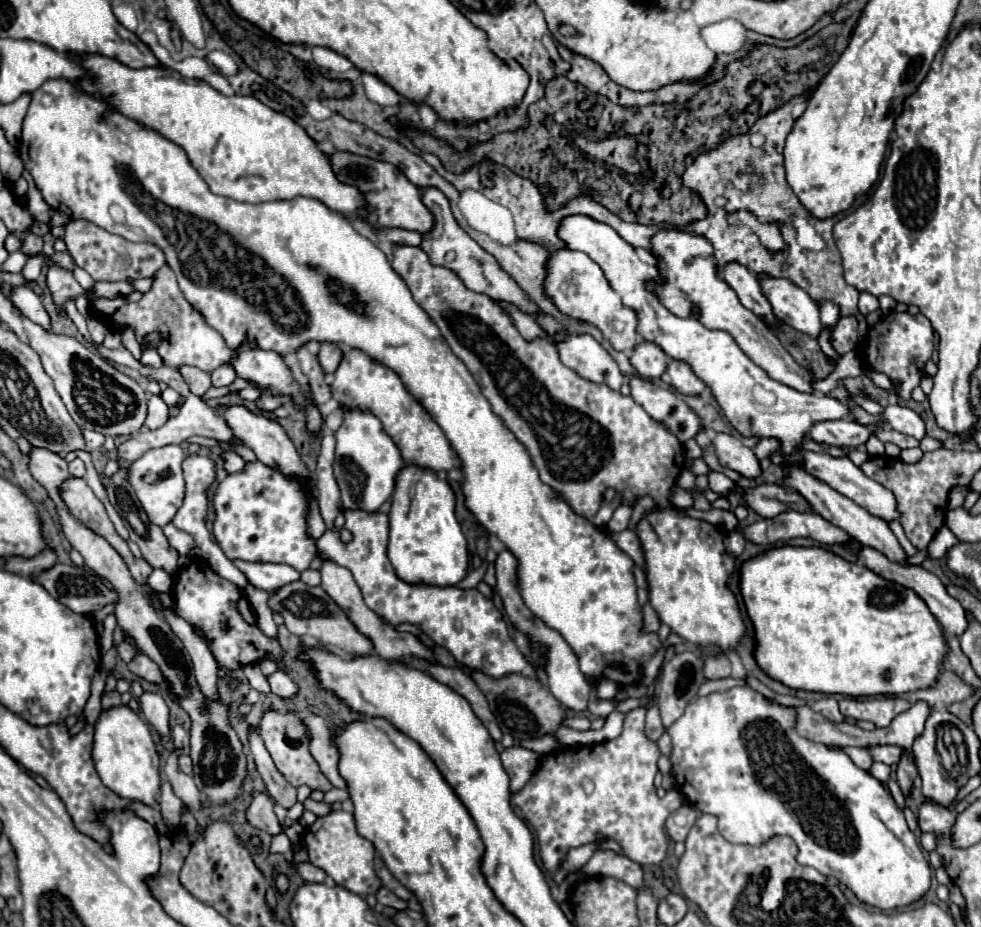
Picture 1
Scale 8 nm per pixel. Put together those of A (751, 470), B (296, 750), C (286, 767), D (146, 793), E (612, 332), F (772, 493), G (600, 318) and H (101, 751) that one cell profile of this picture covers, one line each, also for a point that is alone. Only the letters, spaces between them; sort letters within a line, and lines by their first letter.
A
B C
D H
E G
F

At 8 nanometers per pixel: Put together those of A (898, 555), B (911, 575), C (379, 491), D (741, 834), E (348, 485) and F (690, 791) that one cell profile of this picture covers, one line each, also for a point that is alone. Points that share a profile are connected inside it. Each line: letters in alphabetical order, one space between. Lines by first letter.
A
B
C E
D F

